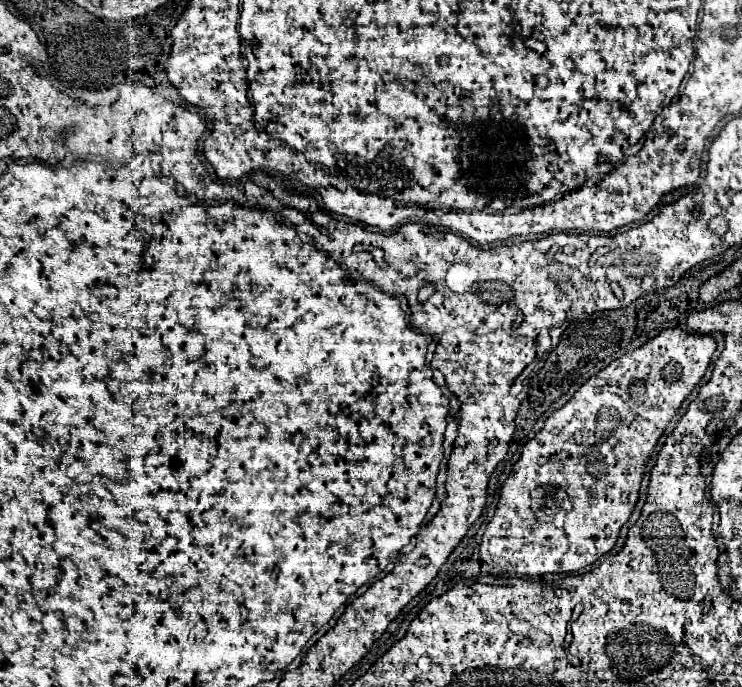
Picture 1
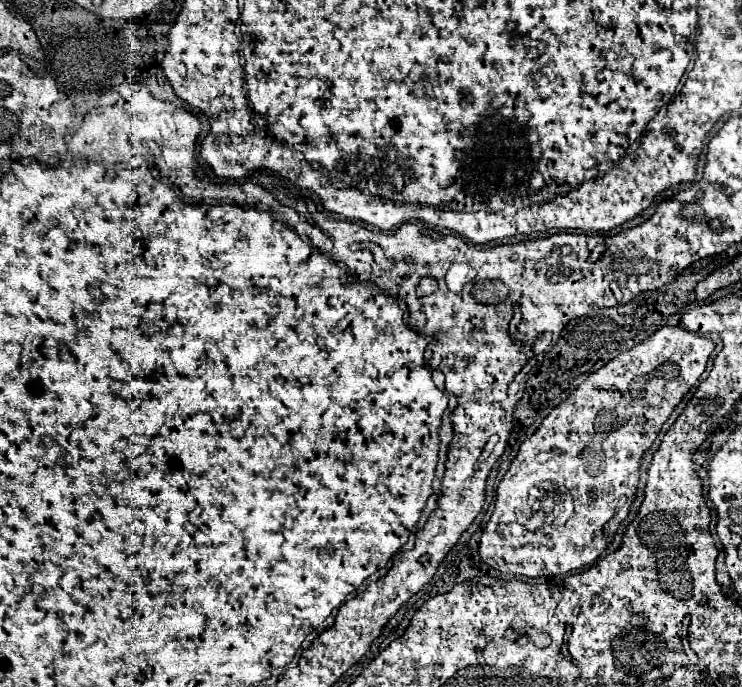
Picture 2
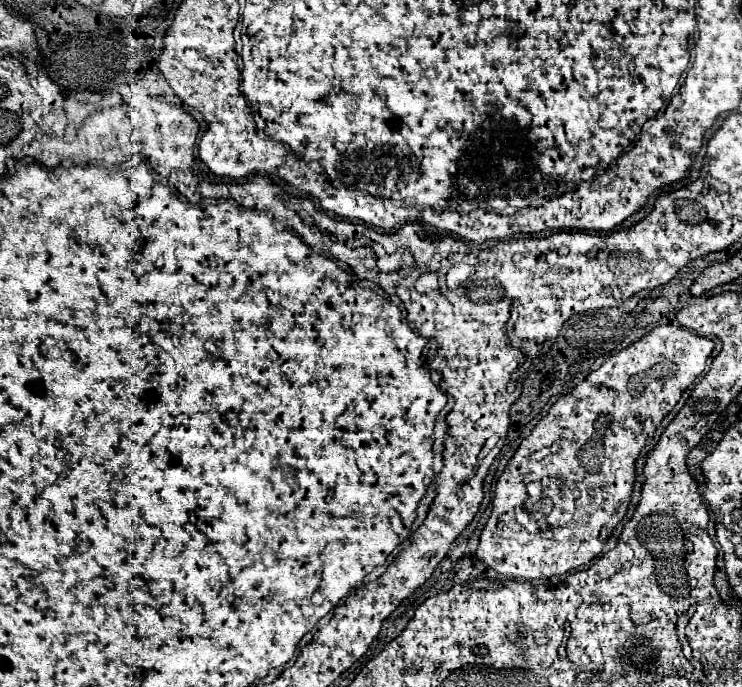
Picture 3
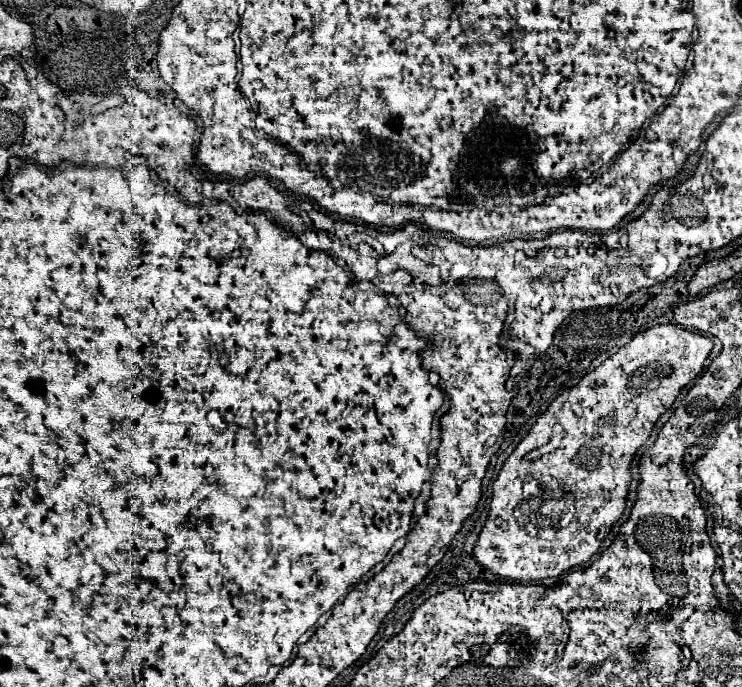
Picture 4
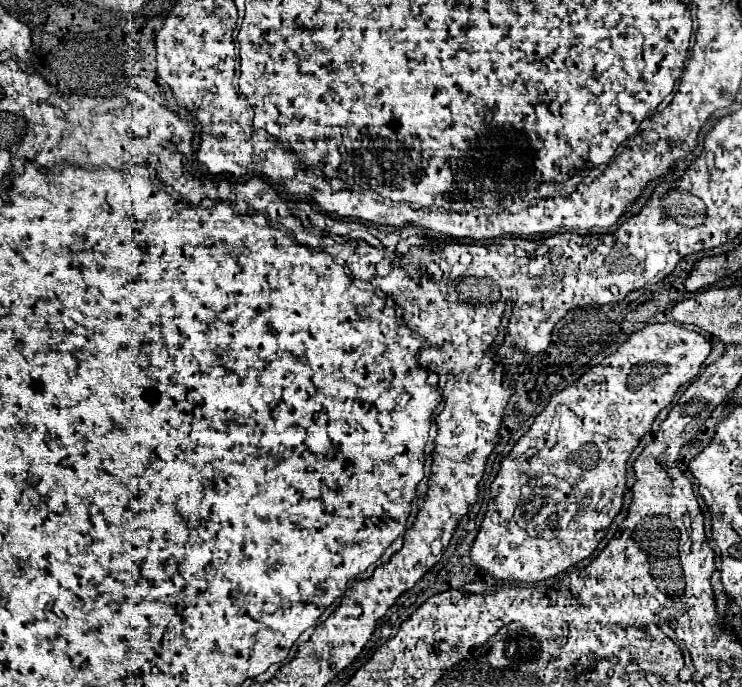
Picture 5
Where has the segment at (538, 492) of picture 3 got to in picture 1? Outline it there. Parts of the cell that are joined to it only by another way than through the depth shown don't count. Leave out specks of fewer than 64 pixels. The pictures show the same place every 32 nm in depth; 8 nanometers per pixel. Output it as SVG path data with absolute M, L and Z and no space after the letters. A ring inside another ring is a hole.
M670 328L660 332L660 336L656 336L654 340L650 340L648 344L644 344L642 348L638 348L632 354L624 354L620 360L612 362L608 368L604 368L602 372L598 372L596 376L592 376L590 380L586 380L580 390L574 394L574 398L560 408L558 412L554 412L548 420L544 430L530 442L524 444L518 462L514 464L512 474L508 476L508 480L504 482L502 488L502 496L496 508L496 514L492 518L492 522L488 524L484 536L482 536L482 544L480 544L480 556L486 564L490 566L500 566L504 572L516 572L518 576L528 576L528 578L536 578L542 574L562 574L562 572L578 572L584 570L592 564L596 564L604 554L608 554L614 546L616 540L620 536L620 528L628 522L636 502L638 502L638 494L640 494L640 482L644 478L644 466L656 446L656 442L660 440L660 436L664 434L664 428L668 426L668 422L678 414L682 402L692 394L694 386L704 378L712 354L716 350L716 342L710 336L698 336L692 332L686 332L682 328Z

